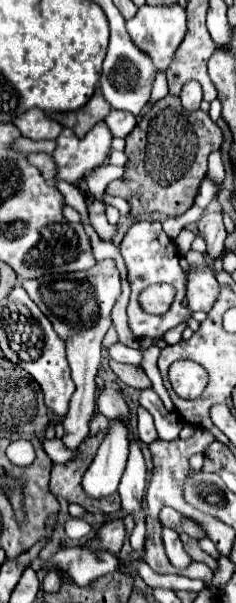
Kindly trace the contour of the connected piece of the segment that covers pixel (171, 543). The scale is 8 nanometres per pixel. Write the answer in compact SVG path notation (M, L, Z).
M163 526L163 534L161 534L161 536L163 536L165 552L167 552L169 560L173 562L173 566L185 568L185 566L191 562L191 558L185 554L185 550L183 550L183 546L181 546L179 536L177 536L171 528L165 528L165 526Z

